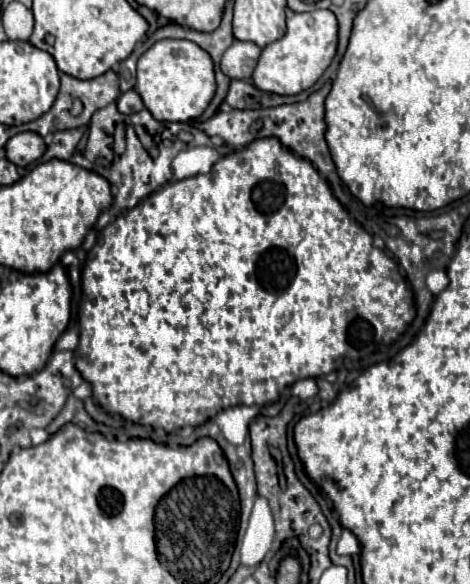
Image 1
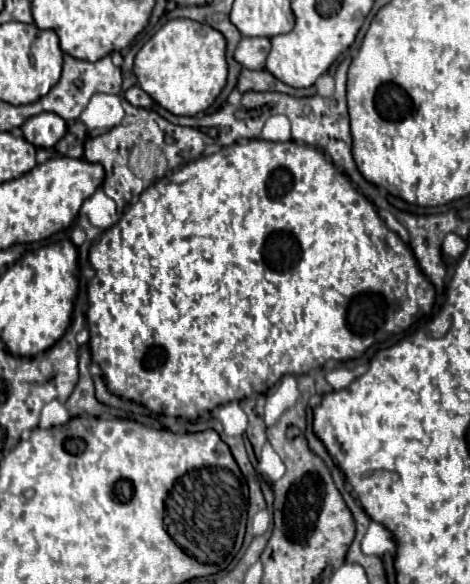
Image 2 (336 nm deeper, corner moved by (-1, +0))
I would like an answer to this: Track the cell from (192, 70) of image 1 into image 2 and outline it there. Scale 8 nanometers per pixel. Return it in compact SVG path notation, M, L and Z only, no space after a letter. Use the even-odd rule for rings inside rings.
M176 18L166 22L136 54L134 74L140 88L152 96L156 104L178 116L196 116L204 112L226 86L228 64L224 58L226 40L210 26Z

